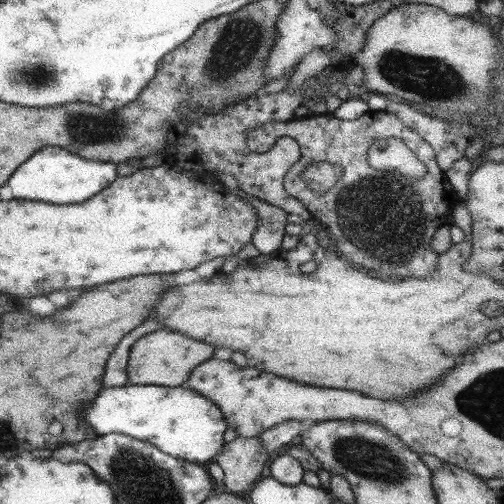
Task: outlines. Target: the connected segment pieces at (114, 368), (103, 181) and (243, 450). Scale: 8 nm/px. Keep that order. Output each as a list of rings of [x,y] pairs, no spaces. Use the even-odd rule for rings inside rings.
[[[147,319],[142,322],[140,326],[128,332],[120,341],[119,344],[111,351],[109,359],[105,364],[105,371],[103,372],[103,379],[101,382],[102,388],[115,388],[127,385],[127,374],[125,368],[127,367],[128,354],[131,350],[131,345],[136,338],[149,334],[154,330],[160,328],[160,322],[157,319]]]
[[[42,146],[22,165],[11,173],[7,186],[11,188],[11,198],[39,200],[47,204],[75,204],[91,198],[103,187],[116,179],[117,163],[97,162],[77,157],[58,146]]]
[[[236,436],[219,450],[215,461],[221,468],[226,492],[241,494],[251,490],[251,484],[261,472],[261,465],[267,461],[269,452],[260,448],[259,437],[241,438]]]

